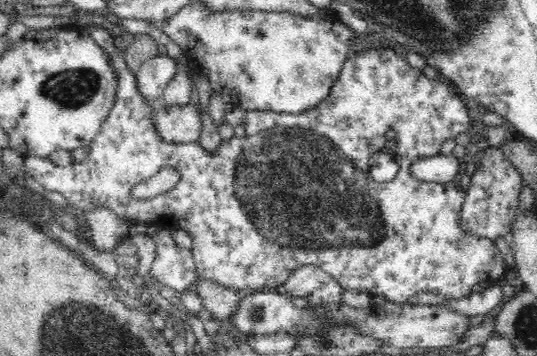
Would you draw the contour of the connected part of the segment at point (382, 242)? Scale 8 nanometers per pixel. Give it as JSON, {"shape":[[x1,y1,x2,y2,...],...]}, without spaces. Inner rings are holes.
{"shape":[[89,25,86,31,100,46,106,49,110,63,116,71,117,90,116,98,113,107,109,110,100,133,94,138,90,146,90,154,86,157,84,164,70,164,66,167,58,167,52,165,48,157,32,157,25,156,24,170,32,179,36,180,46,190,52,192,60,192,70,205,70,209,77,212,79,215,88,212,88,210,96,210,96,208,108,208,116,215,130,220,135,218,139,222,147,222,158,228,171,228,185,230,192,237,192,257,197,269,197,274,200,278,208,281,216,281,222,286,239,291,244,294,248,291,274,290,278,286,282,286,288,276,294,270,301,266,318,266,320,270,326,271,332,278,338,282,338,285,343,290,356,290,362,293,371,295,380,294,389,302,406,303,412,296,420,294,420,292,437,292,446,297,446,300,453,298,464,298,472,292,475,284,480,282,501,282,508,270,504,262,504,257,500,253,500,249,496,246,495,241,488,238,471,235,466,233,460,226,460,212,463,208,466,190,454,186,453,182,438,183,438,182,423,182,410,173,412,164,420,158,428,158,441,155,441,148,446,140,456,139,459,134,468,133,470,128,470,116,468,109,464,106,461,95,455,91,455,88,449,81,437,76,436,79,428,79,422,74,422,70,413,68,406,59,400,57,392,49,376,48,360,51,359,53,350,54,348,60,342,65,339,77,332,85,328,96,324,98,320,104,313,106,311,109,304,110,300,114,294,113,276,113,272,111,252,112,244,116,246,120,246,137,231,138,228,142,218,148,215,154,208,153,198,143,175,144,165,142,156,132,154,121,152,121,152,107,150,101,146,101,140,96,138,89,138,79,136,75,128,70,122,52,114,45,114,36,110,35,105,28,99,25],[376,152,390,154,395,161,400,165,400,174,398,174,390,182,375,182,371,177,371,166,368,164,370,156],[164,168,172,168,176,170,181,178,179,182,168,192,160,194,155,198,148,198,146,201,132,199,132,190,134,187,146,179,152,178,159,174]]}

